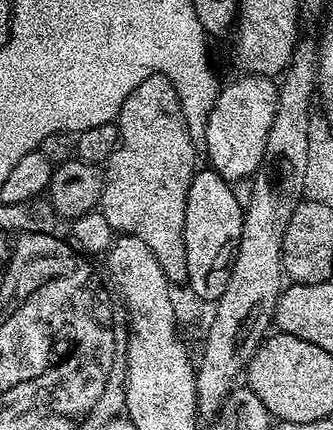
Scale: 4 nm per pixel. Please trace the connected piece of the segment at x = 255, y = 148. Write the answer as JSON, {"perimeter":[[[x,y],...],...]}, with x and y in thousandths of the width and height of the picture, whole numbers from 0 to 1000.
{"perimeter":[[[721,177],[712,191],[676,198],[649,223],[649,240],[613,300],[607,340],[625,347],[634,393],[652,395],[670,414],[754,416],[790,381],[802,316],[823,288],[835,242],[835,200],[820,184],[778,177]]]}

